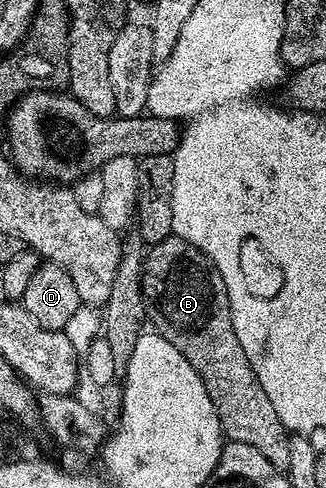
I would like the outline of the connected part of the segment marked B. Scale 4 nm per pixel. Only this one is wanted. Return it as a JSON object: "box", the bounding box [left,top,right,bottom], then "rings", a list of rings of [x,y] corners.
{"box":[142,236,292,472],"rings":[[[177,236],[153,243],[144,259],[142,292],[149,325],[196,368],[216,408],[223,435],[231,442],[252,444],[260,456],[286,472],[292,459],[292,434],[280,424],[272,400],[260,388],[260,380],[256,380],[240,340],[236,340],[228,292],[220,272],[200,248]]]}

